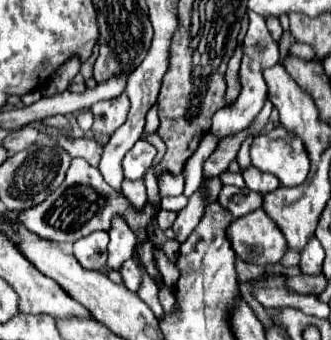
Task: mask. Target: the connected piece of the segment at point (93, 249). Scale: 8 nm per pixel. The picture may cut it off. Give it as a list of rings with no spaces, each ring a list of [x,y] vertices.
[[[104,230],[90,232],[88,236],[74,242],[74,256],[84,268],[100,270],[106,266],[106,246],[108,246],[108,232]]]

